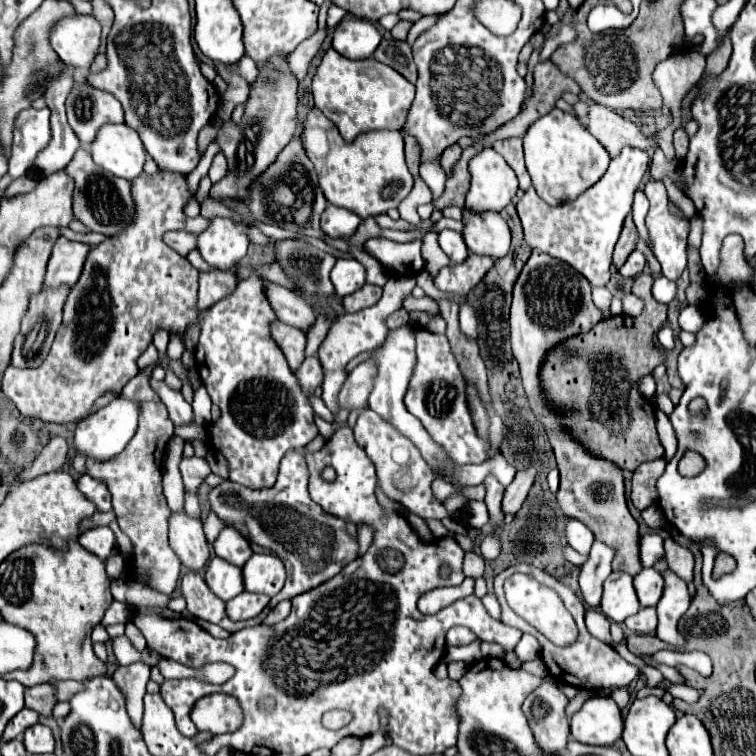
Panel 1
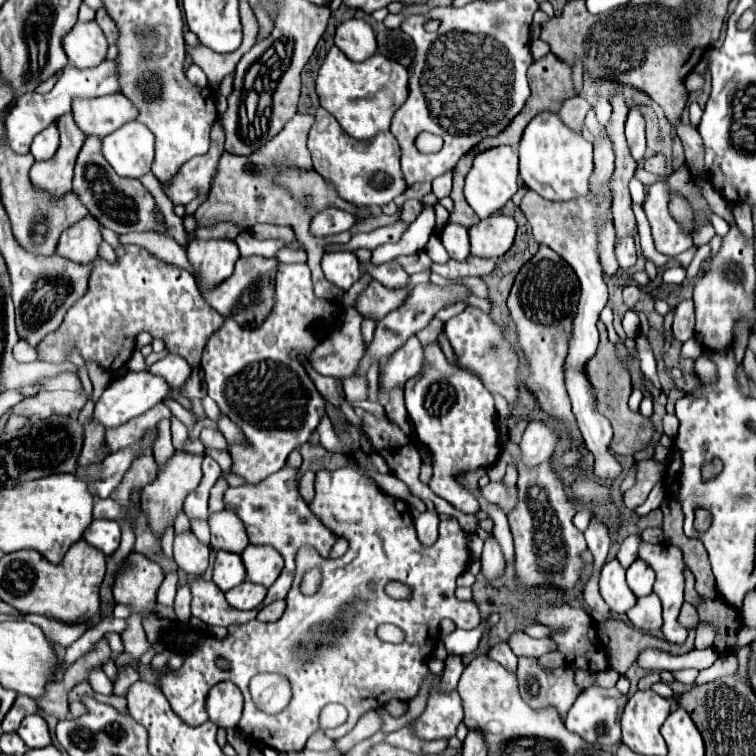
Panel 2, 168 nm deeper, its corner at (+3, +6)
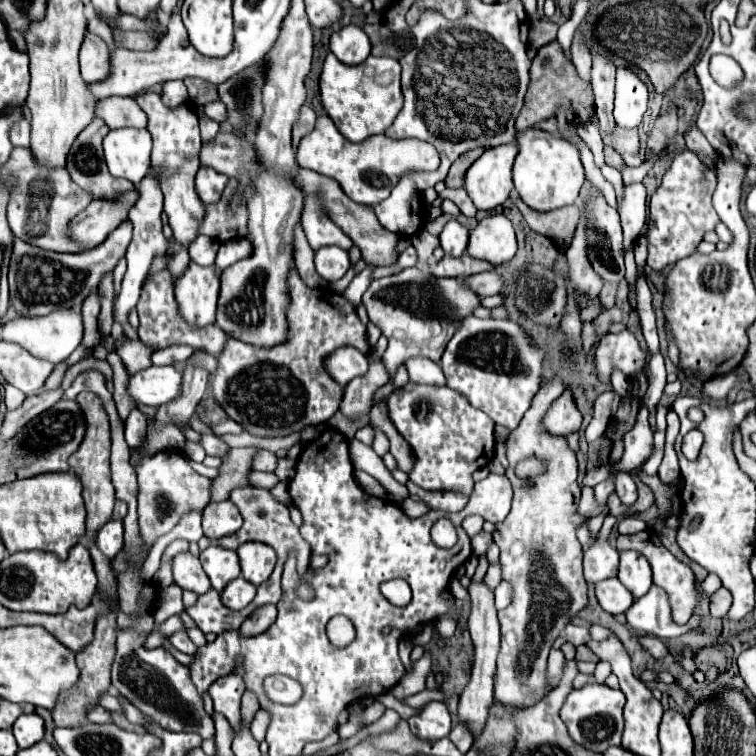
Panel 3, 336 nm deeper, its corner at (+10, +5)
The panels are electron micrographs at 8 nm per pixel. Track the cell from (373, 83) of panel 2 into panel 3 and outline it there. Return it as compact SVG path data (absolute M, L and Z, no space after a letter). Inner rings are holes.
M328 53L320 75L320 99L340 133L348 141L360 143L370 135L384 133L402 109L400 79L401 65L396 59L370 55L364 63L352 67L340 63L336 55Z

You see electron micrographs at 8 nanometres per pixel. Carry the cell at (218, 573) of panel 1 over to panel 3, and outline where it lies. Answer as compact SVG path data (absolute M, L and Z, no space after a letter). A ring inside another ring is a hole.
M210 545L206 551L202 551L200 561L216 591L222 591L232 579L236 579L240 575L236 551L224 549L220 545Z

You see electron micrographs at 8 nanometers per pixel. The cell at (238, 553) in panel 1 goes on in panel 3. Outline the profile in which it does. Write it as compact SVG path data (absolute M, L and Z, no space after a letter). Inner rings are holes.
M232 501L206 505L202 517L202 529L212 543L218 543L218 539L236 533L240 527L242 527L242 517Z

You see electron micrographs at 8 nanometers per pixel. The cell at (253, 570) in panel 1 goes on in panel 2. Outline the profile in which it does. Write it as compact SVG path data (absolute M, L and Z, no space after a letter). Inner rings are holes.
M249 544L241 554L247 568L247 578L269 588L283 570L283 558L271 546L253 546Z

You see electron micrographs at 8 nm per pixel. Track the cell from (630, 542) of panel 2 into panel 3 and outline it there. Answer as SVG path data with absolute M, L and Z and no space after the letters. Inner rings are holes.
M598 539L596 545L592 545L584 553L584 577L588 583L596 583L608 577L616 577L618 573L618 559L620 553L610 547L604 539Z

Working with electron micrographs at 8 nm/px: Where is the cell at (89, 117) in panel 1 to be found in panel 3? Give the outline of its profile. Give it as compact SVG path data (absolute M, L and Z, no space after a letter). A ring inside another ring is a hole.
M106 97L96 103L94 115L110 129L146 127L146 113L138 107L134 97Z

